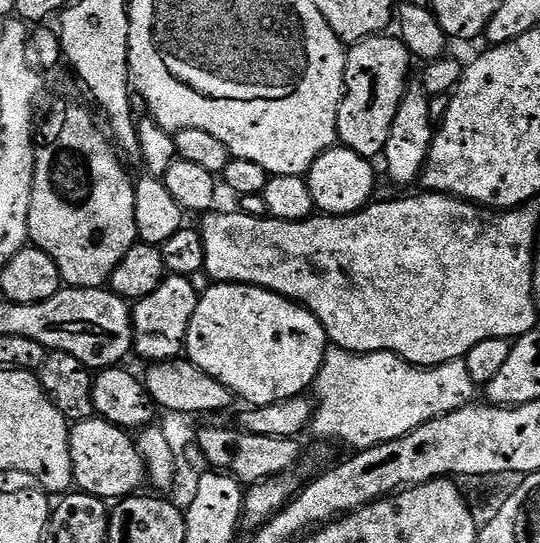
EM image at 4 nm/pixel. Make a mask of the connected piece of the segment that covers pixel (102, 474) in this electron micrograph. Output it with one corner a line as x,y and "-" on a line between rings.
97,415
85,421
75,422
68,434
70,439
70,459
72,479
81,493
89,493
105,503
116,503
141,492
140,484
145,484
144,460
140,446
133,434

